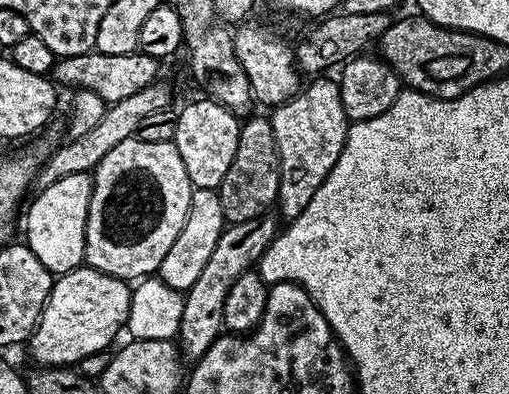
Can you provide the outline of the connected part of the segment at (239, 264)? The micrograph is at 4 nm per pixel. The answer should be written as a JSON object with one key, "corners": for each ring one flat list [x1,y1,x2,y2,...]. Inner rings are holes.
{"corners":[[276,213,260,214,255,220,234,222,226,225,224,232,219,236,219,244,215,244,215,252,207,259,203,273,195,284,184,295,183,316,179,320,180,349,184,357,196,360,204,356,207,348,215,344,215,340,223,334,223,300,227,300,227,292,231,292,231,284,239,280,239,276,254,264,260,263,263,252,273,243,279,233,279,218]]}

